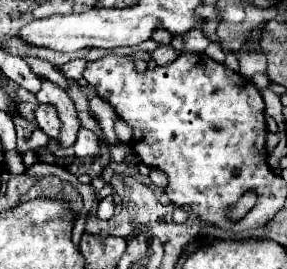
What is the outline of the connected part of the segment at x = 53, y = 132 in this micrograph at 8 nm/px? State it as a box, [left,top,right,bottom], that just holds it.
[36,105,60,137]

